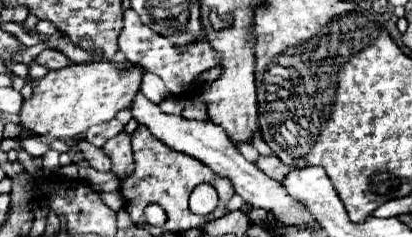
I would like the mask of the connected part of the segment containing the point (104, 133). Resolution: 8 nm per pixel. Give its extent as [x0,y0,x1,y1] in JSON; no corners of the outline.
[84,119,124,147]

